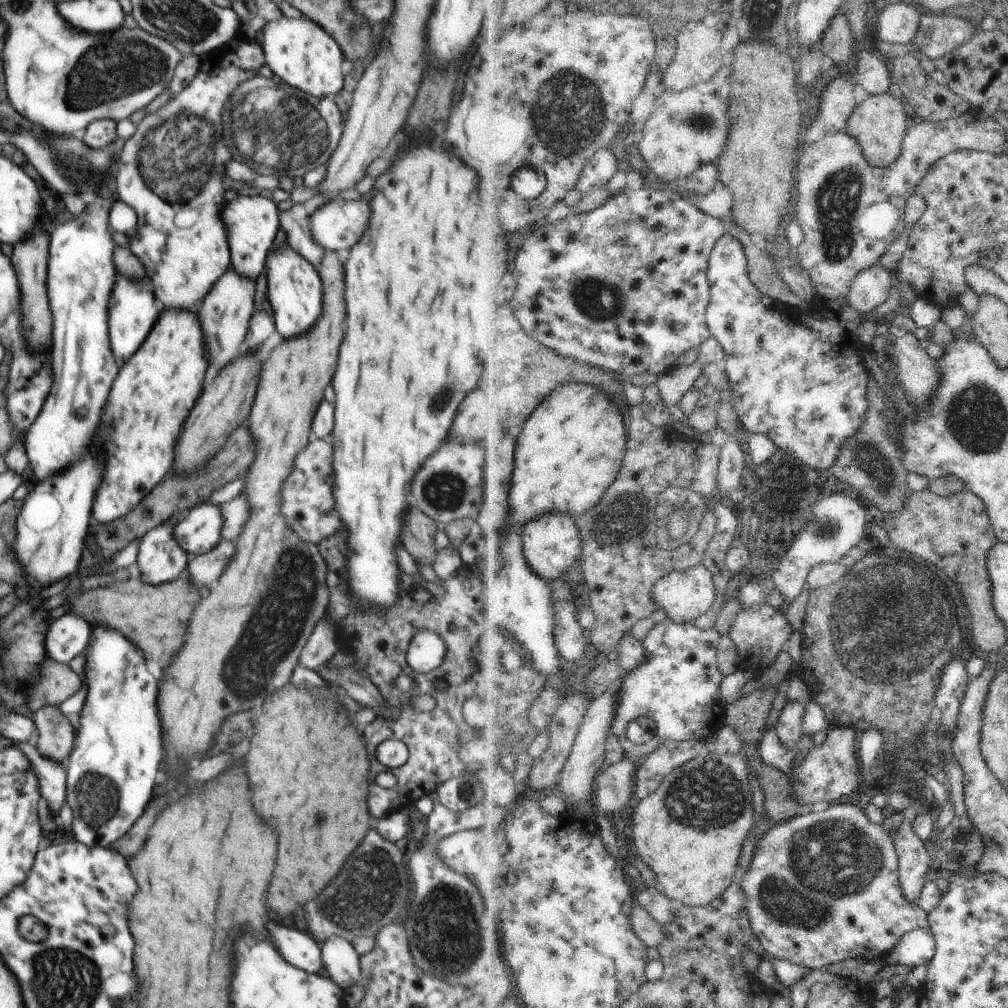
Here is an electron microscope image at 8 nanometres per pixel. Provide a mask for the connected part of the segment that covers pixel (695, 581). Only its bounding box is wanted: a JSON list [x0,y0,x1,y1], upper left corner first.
[655,565,717,625]

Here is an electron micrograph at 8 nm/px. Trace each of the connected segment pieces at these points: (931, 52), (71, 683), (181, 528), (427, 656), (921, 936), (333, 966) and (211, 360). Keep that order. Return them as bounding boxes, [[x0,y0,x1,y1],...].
[[914,13,977,59],[25,656,82,708],[173,504,222,558],[407,628,446,673],[884,927,935,967],[321,936,361,990],[194,270,254,370]]

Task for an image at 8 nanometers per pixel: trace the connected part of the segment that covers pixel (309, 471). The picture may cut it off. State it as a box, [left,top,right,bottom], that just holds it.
[280,438,342,545]

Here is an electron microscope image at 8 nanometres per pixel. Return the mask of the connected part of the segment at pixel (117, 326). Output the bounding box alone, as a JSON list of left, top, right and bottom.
[108,272,158,358]

